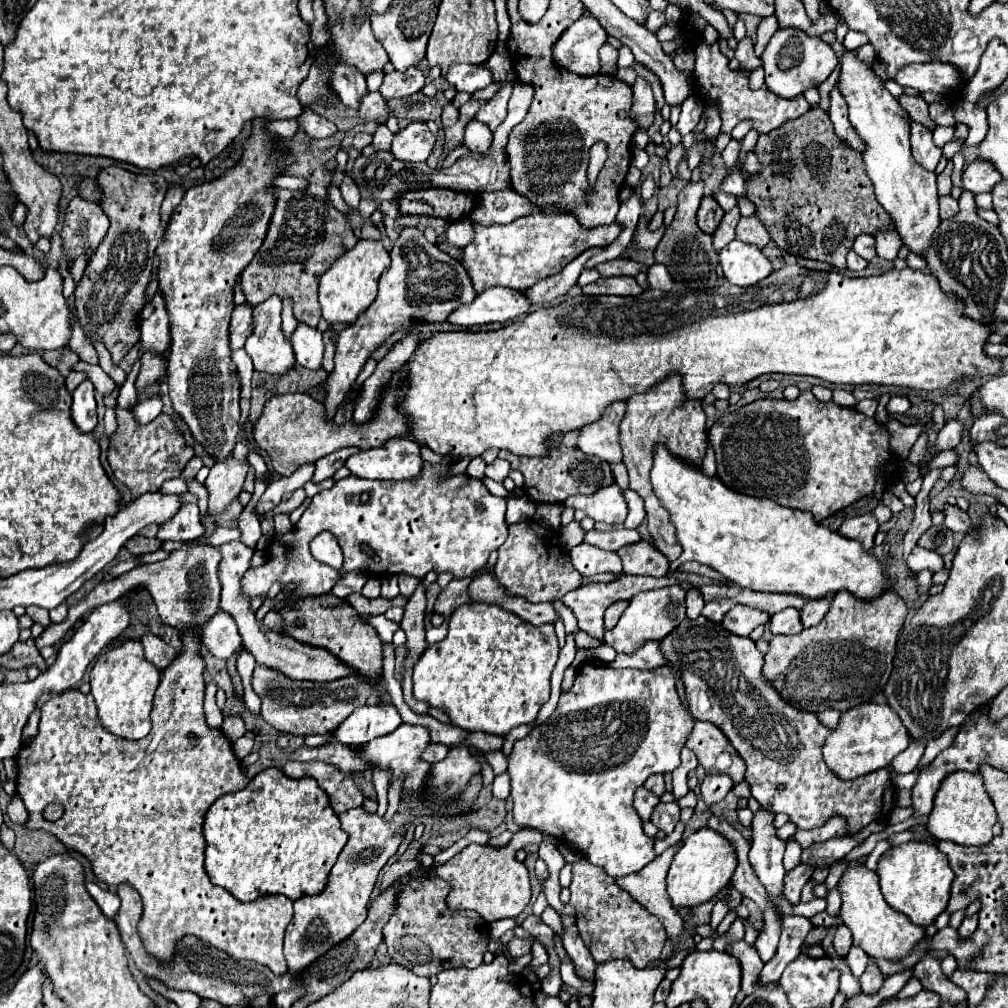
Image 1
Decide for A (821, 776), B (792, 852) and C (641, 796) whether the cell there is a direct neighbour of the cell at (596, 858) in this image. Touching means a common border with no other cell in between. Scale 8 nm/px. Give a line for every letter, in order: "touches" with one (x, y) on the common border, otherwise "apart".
A: touches (690, 714)
B: apart
C: touches (634, 806)

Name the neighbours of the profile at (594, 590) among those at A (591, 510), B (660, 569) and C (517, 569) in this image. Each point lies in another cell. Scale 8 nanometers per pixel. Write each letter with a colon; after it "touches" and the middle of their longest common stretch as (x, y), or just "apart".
A: apart
B: touches (645, 575)
C: touches (570, 591)

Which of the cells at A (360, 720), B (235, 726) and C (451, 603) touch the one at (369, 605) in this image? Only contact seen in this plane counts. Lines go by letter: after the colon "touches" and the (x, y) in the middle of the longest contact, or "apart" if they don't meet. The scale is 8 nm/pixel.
A: apart
B: apart
C: apart

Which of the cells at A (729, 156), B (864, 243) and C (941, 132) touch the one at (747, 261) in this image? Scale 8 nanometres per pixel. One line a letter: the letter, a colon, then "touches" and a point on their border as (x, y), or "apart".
A: apart
B: apart
C: apart

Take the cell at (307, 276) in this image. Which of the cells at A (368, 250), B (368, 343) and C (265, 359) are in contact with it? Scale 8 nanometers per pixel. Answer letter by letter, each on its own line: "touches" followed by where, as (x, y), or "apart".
A: touches (326, 271)
B: apart
C: touches (268, 297)

